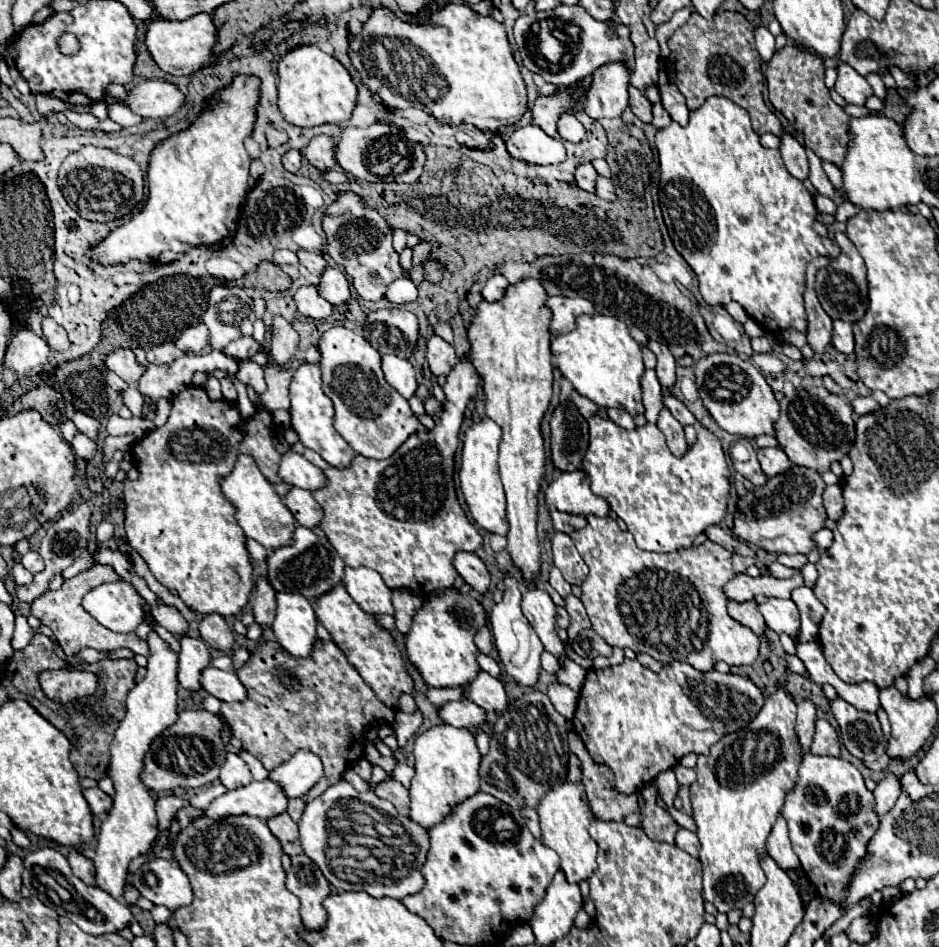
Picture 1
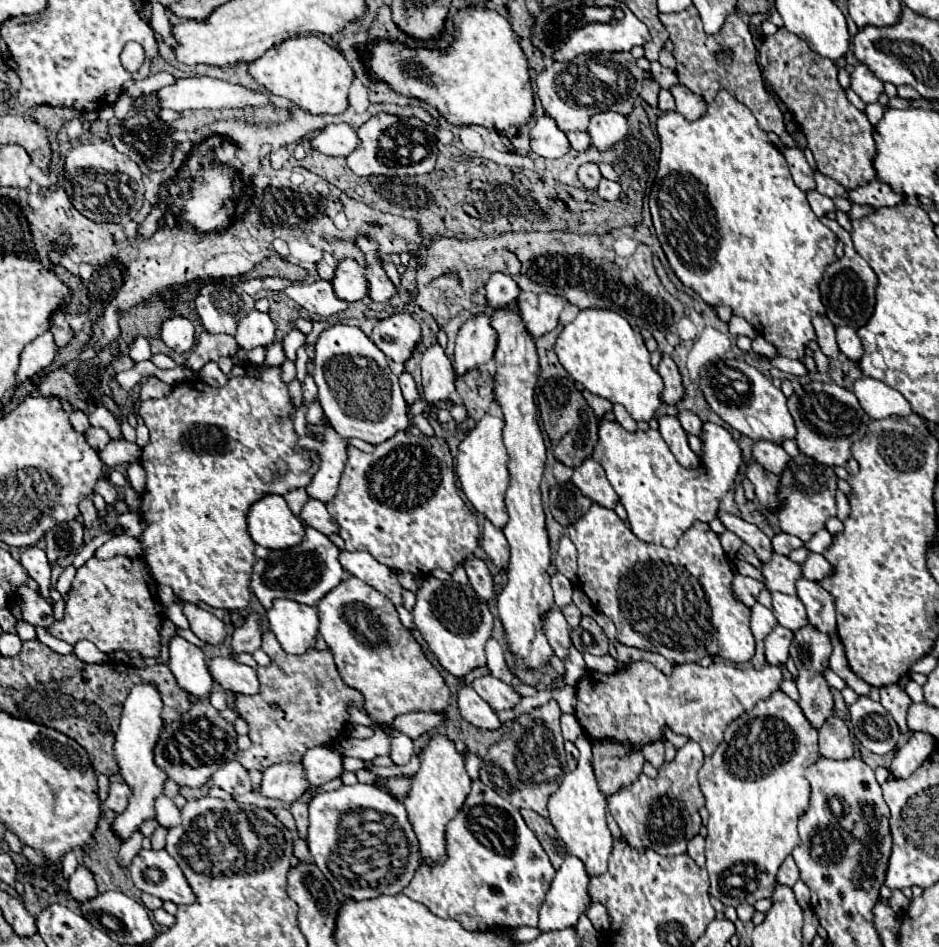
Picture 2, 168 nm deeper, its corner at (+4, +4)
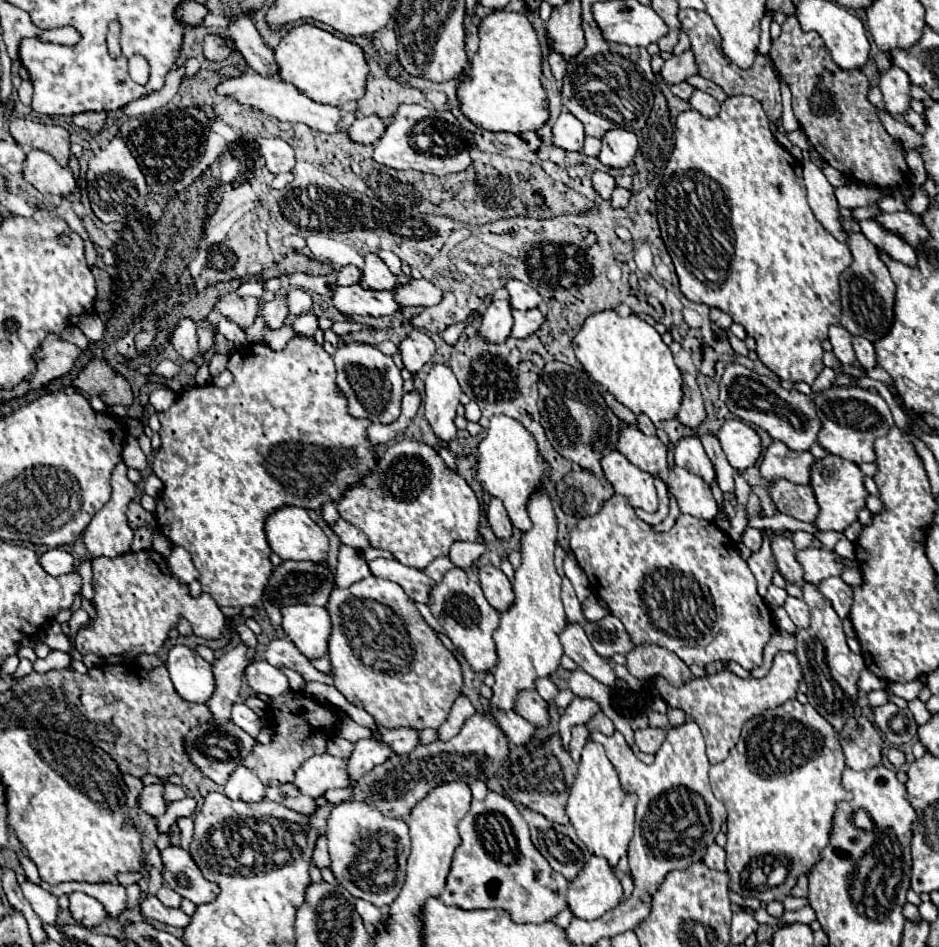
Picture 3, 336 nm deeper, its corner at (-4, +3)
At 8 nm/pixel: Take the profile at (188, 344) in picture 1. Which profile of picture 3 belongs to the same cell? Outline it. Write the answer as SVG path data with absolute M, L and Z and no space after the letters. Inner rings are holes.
M181 319L173 333L171 333L171 345L175 347L177 353L181 353L187 361L199 353L197 349L197 333L195 333L195 323L191 319Z

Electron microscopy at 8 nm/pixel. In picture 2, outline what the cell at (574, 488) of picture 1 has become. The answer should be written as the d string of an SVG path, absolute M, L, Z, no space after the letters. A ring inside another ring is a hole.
M587 458L579 468L575 468L571 482L585 496L589 496L593 502L605 508L613 508L619 502L615 490L609 486L609 480L605 478L605 470L601 470L601 466L593 462L593 458Z

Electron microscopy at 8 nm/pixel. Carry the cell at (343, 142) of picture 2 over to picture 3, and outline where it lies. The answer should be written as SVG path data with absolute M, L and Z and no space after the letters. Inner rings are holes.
M377 115L371 117L361 117L357 119L349 129L347 135L353 143L359 145L373 145L381 137L381 131L385 131L385 121L379 119Z

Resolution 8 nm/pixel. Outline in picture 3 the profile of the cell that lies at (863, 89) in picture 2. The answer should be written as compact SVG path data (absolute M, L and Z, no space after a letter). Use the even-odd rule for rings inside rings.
M889 67L879 75L879 89L883 93L885 111L905 113L909 109L909 77L899 67Z

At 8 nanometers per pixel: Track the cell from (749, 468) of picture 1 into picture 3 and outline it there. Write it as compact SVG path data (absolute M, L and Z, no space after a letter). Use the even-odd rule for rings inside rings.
M775 479L767 485L767 491L779 513L807 523L817 517L817 503L809 485L795 485L785 479Z

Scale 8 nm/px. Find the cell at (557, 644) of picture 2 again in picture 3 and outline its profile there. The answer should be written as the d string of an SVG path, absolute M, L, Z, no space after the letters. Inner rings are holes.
M569 623L565 627L565 631L561 633L561 641L563 641L565 655L571 657L583 671L587 671L599 683L615 687L617 677L613 673L613 667L607 665L605 659L593 651L593 647L579 623Z

